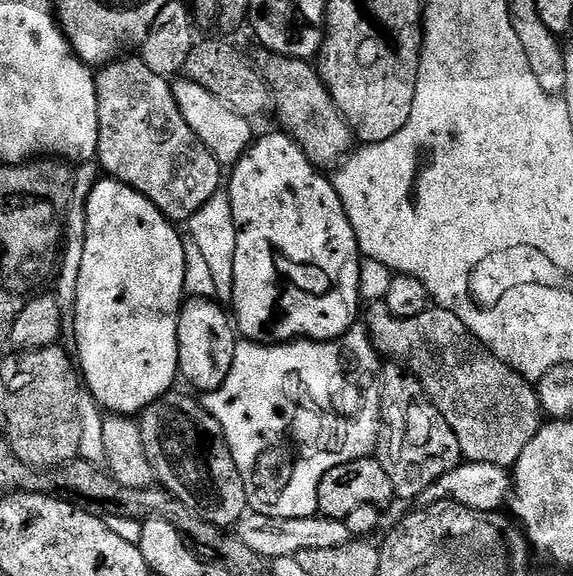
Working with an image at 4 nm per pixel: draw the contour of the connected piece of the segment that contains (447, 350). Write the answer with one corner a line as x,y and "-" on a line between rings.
382,302
367,305
366,331
377,353
402,364
420,380
421,389
458,438
460,455
468,462
490,462
511,469
542,427
540,395
533,381
496,359
450,310
429,307
418,318
398,318

